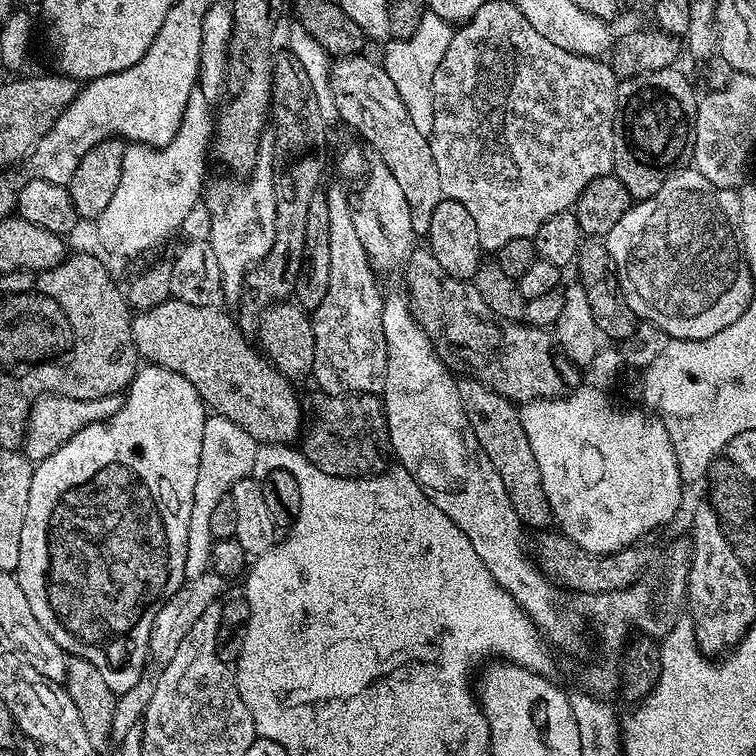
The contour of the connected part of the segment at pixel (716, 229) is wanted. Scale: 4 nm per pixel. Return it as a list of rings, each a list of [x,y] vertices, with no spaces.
[[[685,166],[679,172],[675,172],[664,183],[662,190],[658,190],[658,194],[654,194],[648,200],[633,203],[632,209],[626,214],[622,214],[622,219],[616,223],[614,230],[608,232],[606,237],[606,243],[610,250],[610,258],[614,258],[614,266],[620,279],[620,285],[622,286],[624,301],[628,303],[630,310],[634,310],[634,314],[641,321],[658,326],[669,338],[674,340],[701,340],[702,338],[710,338],[714,334],[718,334],[718,330],[726,330],[726,326],[730,326],[730,322],[738,322],[738,318],[742,318],[742,314],[748,309],[748,303],[754,298],[754,292],[752,292],[754,278],[750,274],[748,259],[745,258],[744,249],[740,243],[739,226],[739,195],[731,188],[714,186],[714,182],[710,182],[710,178],[706,178],[692,166]]]

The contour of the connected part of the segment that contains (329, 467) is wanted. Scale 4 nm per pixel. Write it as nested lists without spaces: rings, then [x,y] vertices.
[[[376,394],[343,396],[317,395],[312,404],[312,417],[307,417],[306,427],[298,447],[304,457],[322,474],[367,478],[377,475],[376,460],[389,451],[388,423],[381,397]]]

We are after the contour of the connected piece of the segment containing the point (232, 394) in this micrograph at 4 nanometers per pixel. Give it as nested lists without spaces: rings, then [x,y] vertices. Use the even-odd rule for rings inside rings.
[[[170,299],[162,302],[162,306],[154,306],[154,310],[135,313],[132,318],[132,337],[137,353],[143,359],[145,356],[148,364],[182,374],[182,378],[186,378],[186,382],[198,390],[200,399],[215,415],[225,416],[230,422],[236,423],[260,444],[291,445],[301,435],[302,416],[300,420],[300,404],[292,389],[293,381],[276,371],[254,344],[252,349],[248,341],[251,339],[240,331],[239,323],[233,317],[231,320],[224,310],[190,306],[190,302]]]

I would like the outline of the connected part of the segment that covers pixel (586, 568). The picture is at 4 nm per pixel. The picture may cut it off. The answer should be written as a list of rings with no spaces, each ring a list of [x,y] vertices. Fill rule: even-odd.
[[[544,530],[540,536],[540,556],[538,567],[553,584],[572,592],[584,592],[585,597],[617,592],[630,587],[645,571],[644,556],[639,547],[620,548],[605,556],[590,554],[590,550],[582,550],[578,542],[556,530]]]

